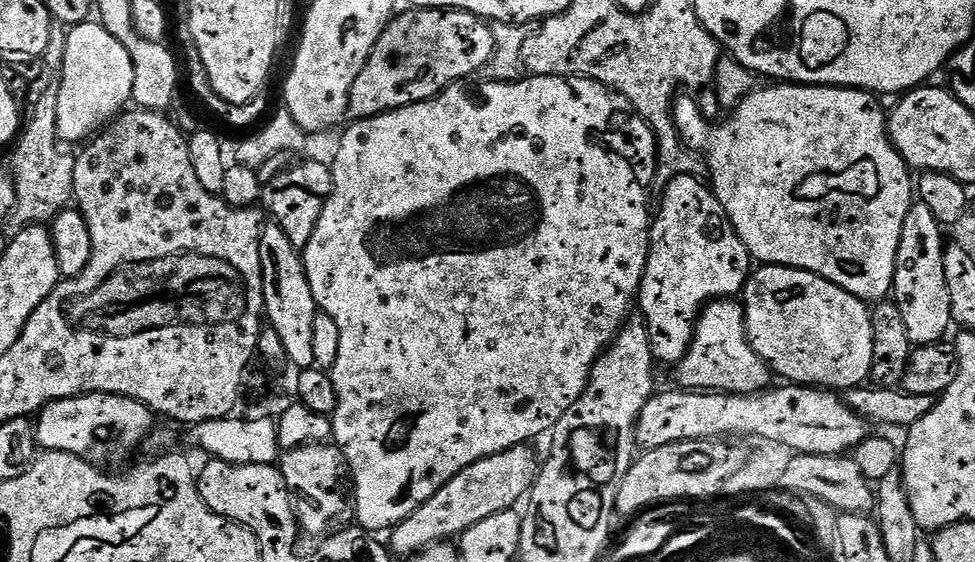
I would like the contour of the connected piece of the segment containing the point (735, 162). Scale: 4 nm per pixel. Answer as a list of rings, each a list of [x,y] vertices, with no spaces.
[[[776,82],[773,88],[757,87],[735,108],[721,124],[711,124],[704,117],[704,112],[683,94],[675,97],[671,105],[672,116],[676,119],[676,129],[680,131],[681,141],[689,149],[704,155],[708,163],[708,172],[712,175],[710,187],[712,192],[722,202],[738,238],[748,248],[753,261],[765,264],[781,264],[783,268],[801,268],[807,272],[818,274],[830,282],[834,282],[842,290],[854,294],[865,302],[879,302],[891,293],[894,282],[894,270],[898,258],[898,246],[902,238],[902,226],[906,222],[906,214],[914,203],[914,176],[900,152],[892,145],[888,135],[888,116],[880,109],[875,95],[863,92],[861,88],[834,88],[822,84],[793,84],[791,82]]]

